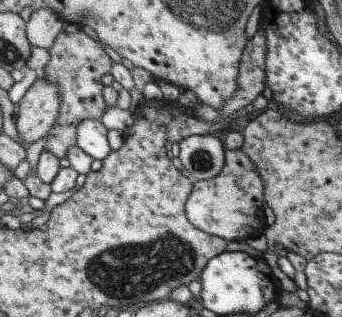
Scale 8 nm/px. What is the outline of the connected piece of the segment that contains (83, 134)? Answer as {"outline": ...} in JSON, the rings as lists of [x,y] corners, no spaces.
{"outline":[[[99,118],[79,121],[75,127],[75,145],[93,160],[101,161],[111,152],[106,131]]]}

